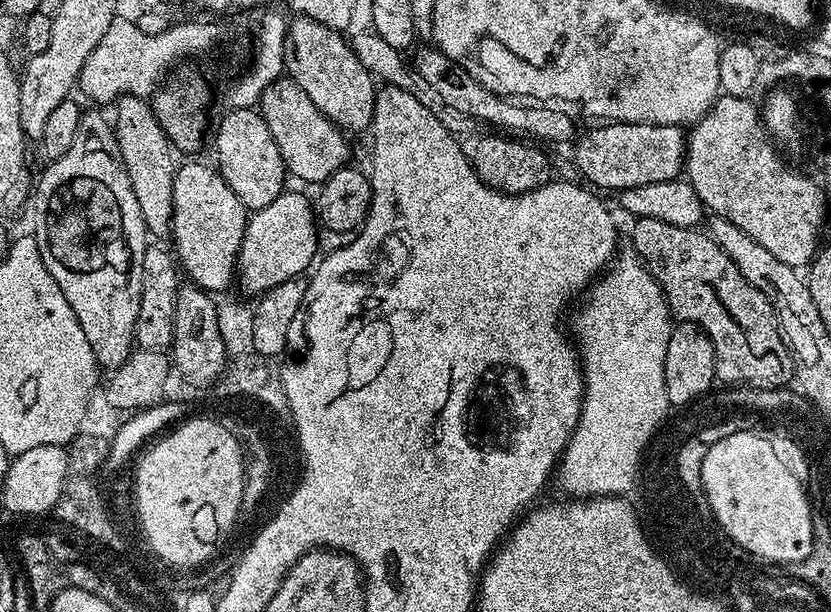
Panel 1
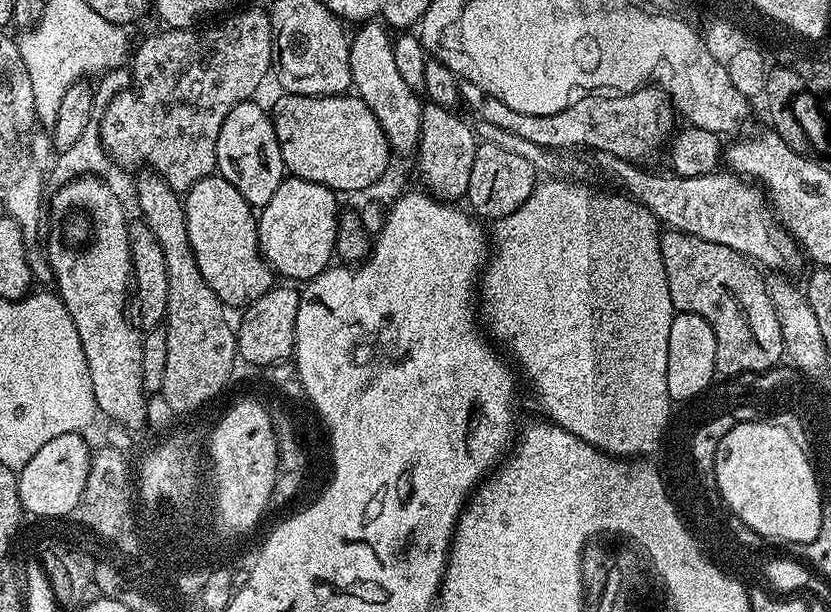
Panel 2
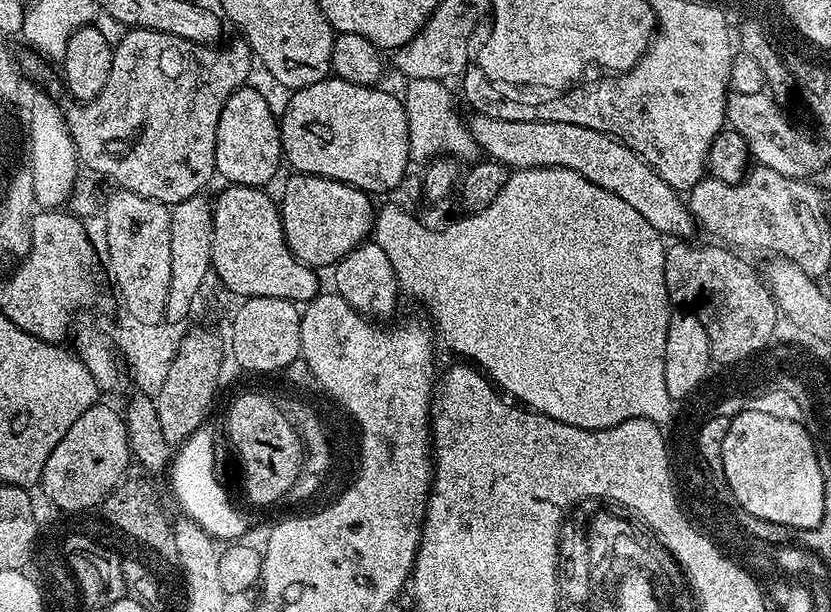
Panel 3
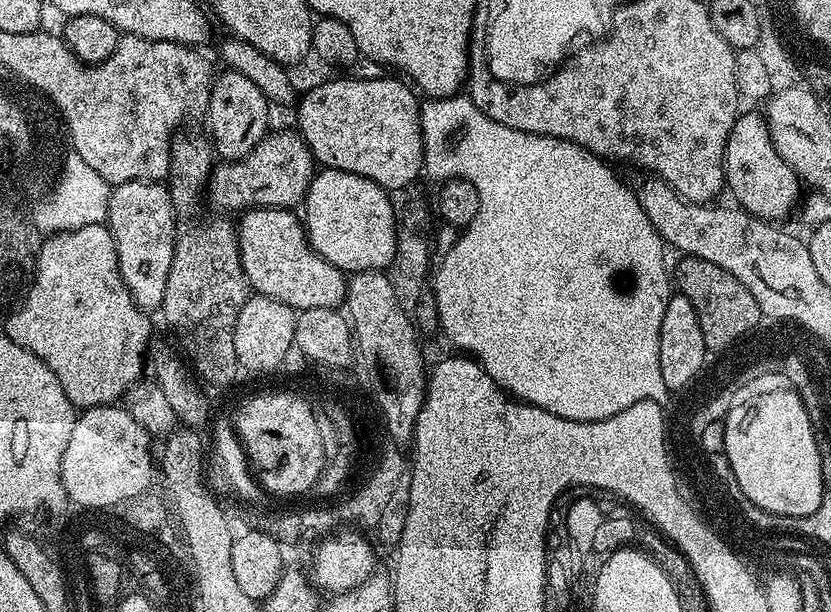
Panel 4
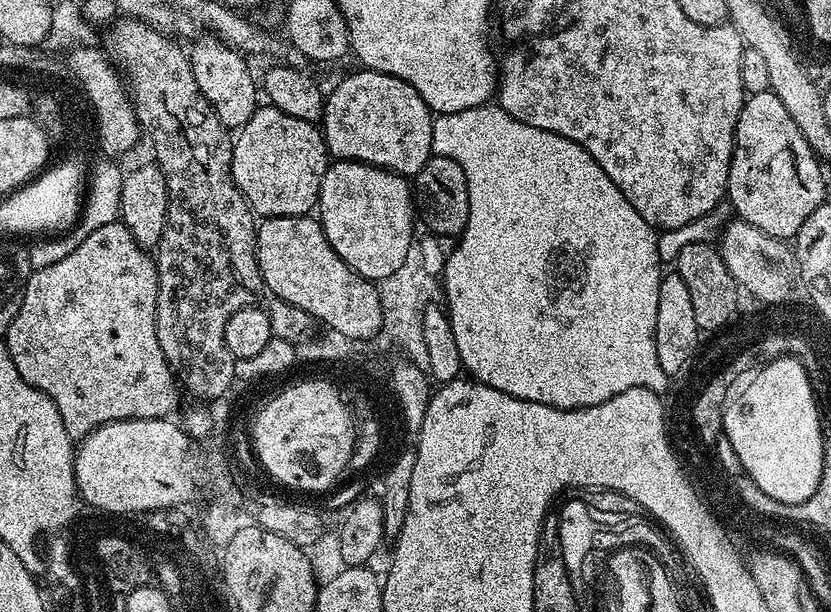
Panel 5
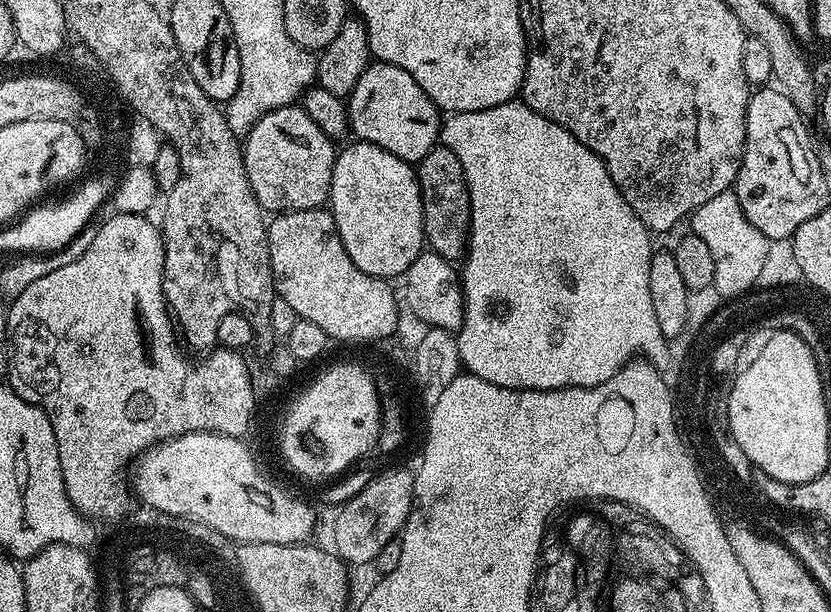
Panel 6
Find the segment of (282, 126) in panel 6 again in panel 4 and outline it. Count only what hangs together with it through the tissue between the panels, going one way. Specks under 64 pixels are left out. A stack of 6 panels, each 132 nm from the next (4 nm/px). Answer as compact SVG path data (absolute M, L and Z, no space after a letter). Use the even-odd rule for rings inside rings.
M269 131L258 146L246 154L246 158L217 163L206 185L207 199L212 199L220 208L295 209L308 193L314 175L314 161L299 131L291 131Z

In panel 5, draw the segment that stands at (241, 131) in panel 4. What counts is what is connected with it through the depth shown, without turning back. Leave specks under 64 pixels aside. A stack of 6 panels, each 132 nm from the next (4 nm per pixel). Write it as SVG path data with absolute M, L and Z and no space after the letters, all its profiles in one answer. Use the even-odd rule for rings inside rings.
M215 34L202 35L191 46L192 73L194 82L198 82L198 90L202 90L214 114L218 114L218 122L222 122L225 129L238 130L258 107L258 80L257 77L256 80L252 77L252 72L248 69L249 61Z

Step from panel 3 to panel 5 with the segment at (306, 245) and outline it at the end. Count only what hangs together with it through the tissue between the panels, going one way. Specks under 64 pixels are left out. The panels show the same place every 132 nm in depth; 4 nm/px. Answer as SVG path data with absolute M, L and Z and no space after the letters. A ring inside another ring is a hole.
M333 159L322 178L318 219L338 258L358 275L379 282L398 269L410 249L414 192L409 181L397 172L357 160Z

